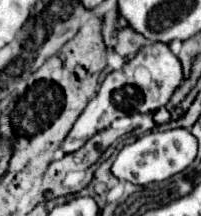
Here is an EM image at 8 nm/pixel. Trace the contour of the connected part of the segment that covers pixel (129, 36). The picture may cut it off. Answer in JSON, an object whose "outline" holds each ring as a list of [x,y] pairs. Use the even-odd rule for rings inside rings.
{"outline":[[[125,28],[125,30],[119,32],[119,40],[115,44],[115,52],[119,56],[123,56],[123,58],[131,58],[145,46],[145,42],[147,40],[145,40],[143,34],[135,32],[133,28]]]}

